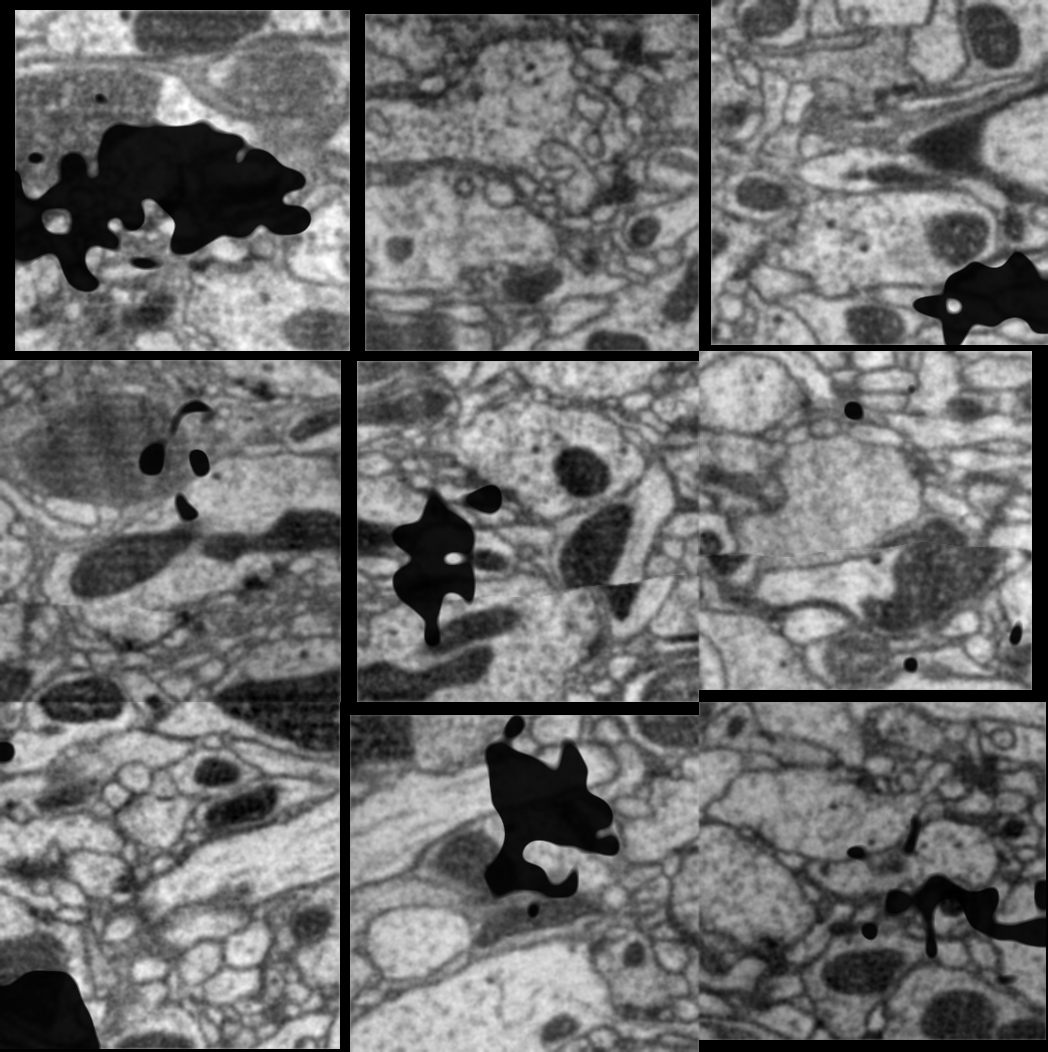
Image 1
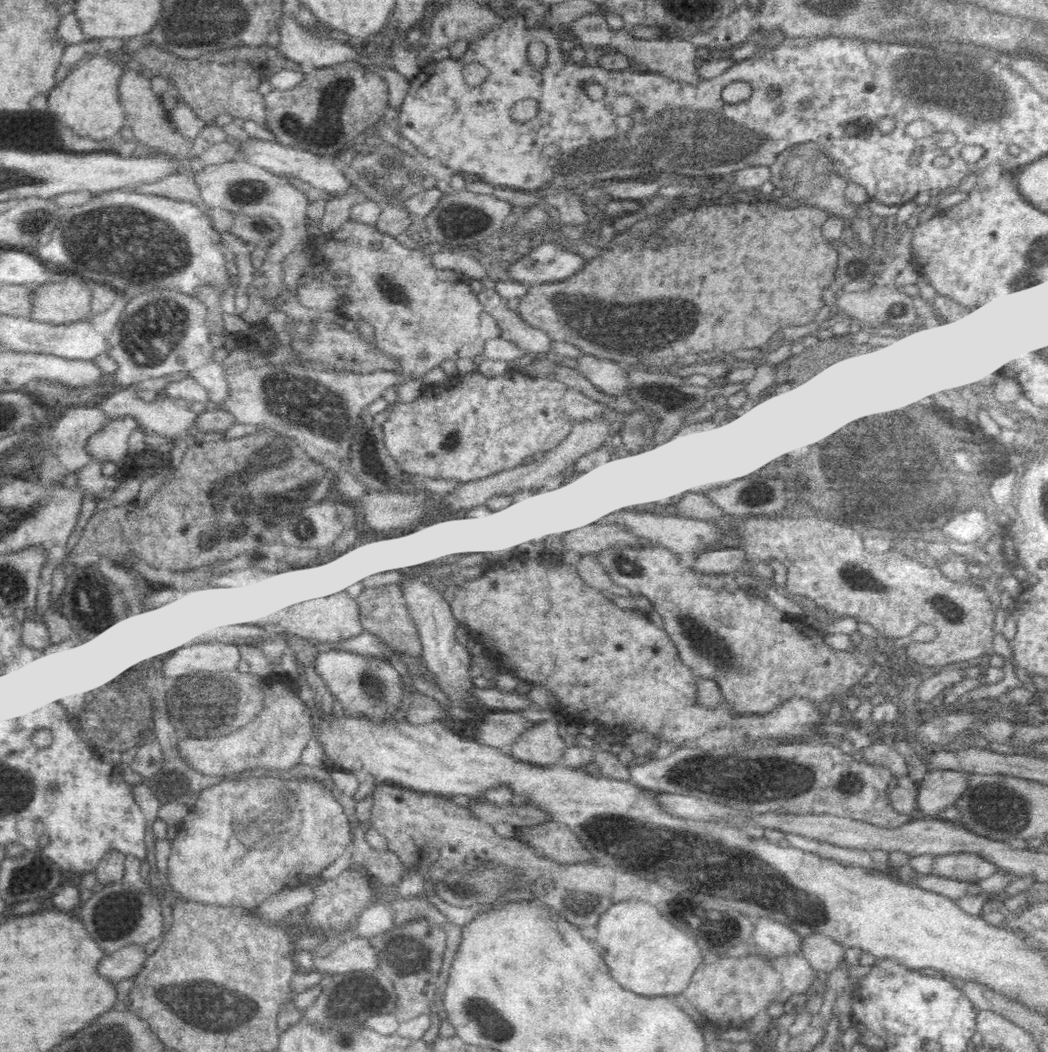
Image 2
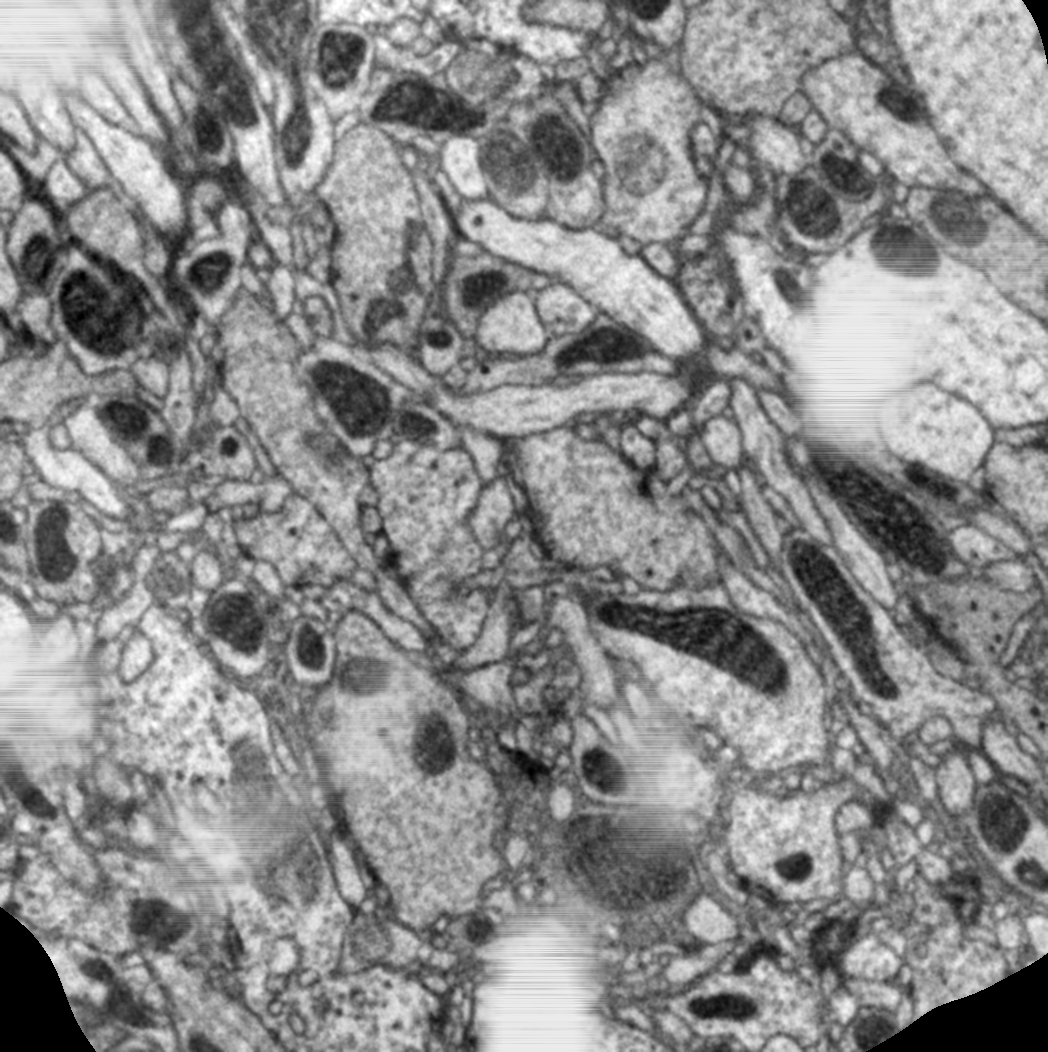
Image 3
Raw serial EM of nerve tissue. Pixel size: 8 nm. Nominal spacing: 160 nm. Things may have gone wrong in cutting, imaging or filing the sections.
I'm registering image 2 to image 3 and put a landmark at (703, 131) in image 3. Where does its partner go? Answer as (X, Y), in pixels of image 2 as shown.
(270, 892)

